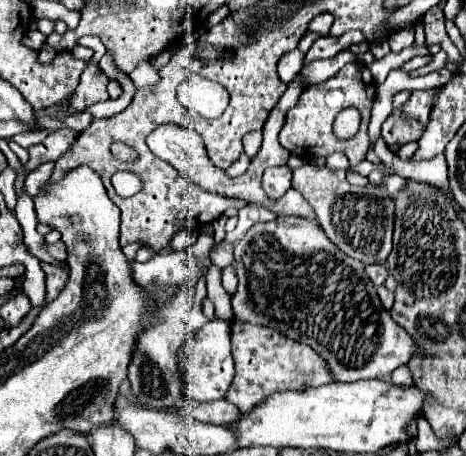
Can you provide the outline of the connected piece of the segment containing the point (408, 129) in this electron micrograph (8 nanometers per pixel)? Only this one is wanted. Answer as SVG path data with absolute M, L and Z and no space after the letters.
M393 110L393 114L387 118L387 122L381 128L381 136L387 146L393 144L403 146L407 142L419 140L421 134L423 132L419 130L419 126L415 126L415 122L403 122L403 114L399 114L399 110Z

